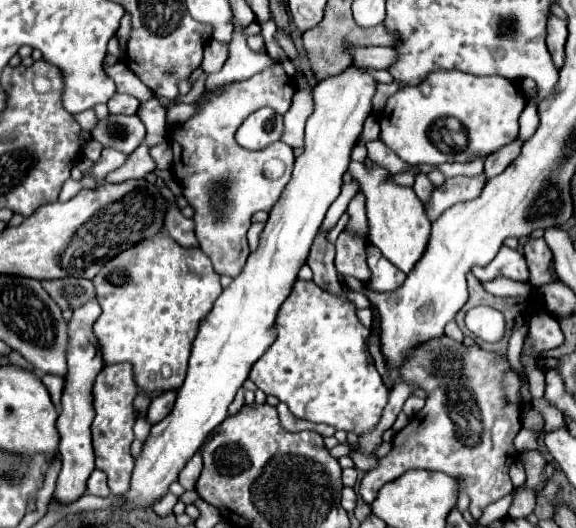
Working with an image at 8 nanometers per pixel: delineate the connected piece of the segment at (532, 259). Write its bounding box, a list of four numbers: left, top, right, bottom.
[525,240,557,286]

